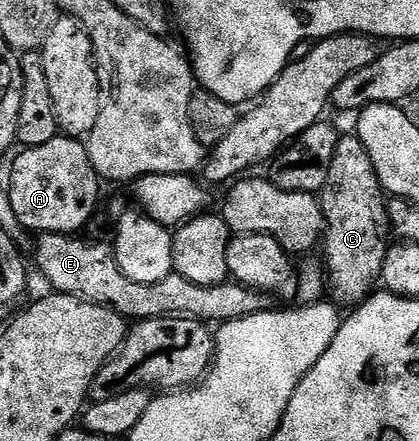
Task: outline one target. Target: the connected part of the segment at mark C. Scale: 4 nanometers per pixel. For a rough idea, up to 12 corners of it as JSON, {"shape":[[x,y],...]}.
{"shape":[[341,135],[318,199],[330,300],[377,291],[393,235],[359,136]]}

